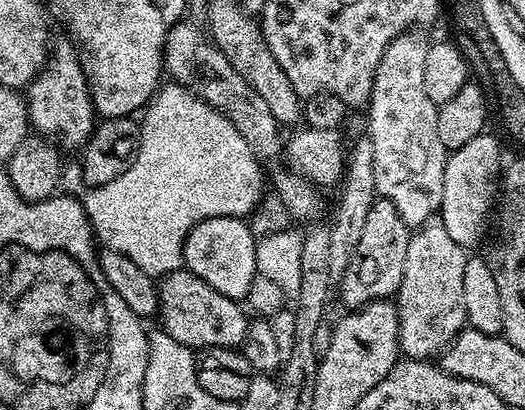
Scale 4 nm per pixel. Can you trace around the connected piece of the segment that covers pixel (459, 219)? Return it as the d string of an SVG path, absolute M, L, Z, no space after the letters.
M489 134L470 138L466 146L455 149L446 162L446 178L442 182L442 202L438 213L439 223L444 225L446 234L454 238L465 250L472 247L484 236L484 223L488 211L493 211L498 196L498 177L502 172L500 144Z

